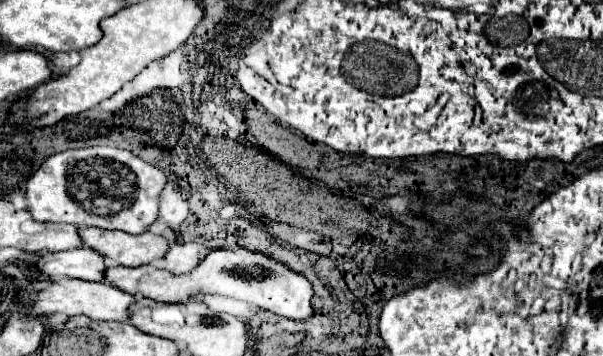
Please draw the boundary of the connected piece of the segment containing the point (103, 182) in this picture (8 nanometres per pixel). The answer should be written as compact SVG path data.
M93 146L49 156L27 180L25 200L29 214L37 222L65 222L141 234L157 218L157 200L165 184L167 176L159 168L131 152L111 146Z

